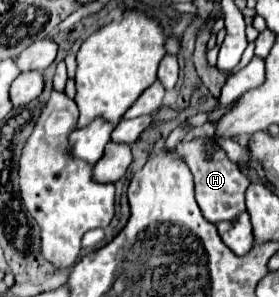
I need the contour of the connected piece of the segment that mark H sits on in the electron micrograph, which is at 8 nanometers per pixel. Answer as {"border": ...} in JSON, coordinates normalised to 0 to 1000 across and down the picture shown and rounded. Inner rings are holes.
{"border":[[[699,465],[685,478],[649,478],[634,492],[634,512],[642,525],[663,532],[670,559],[685,566],[699,593],[699,667],[706,667],[706,687],[728,727],[763,754],[792,741],[835,741],[849,734],[857,714],[878,707],[878,640],[892,626],[892,606],[885,593],[864,586],[857,559],[821,539],[806,505],[778,505],[756,532],[735,532],[735,505],[728,505],[735,478],[742,465]]]}

